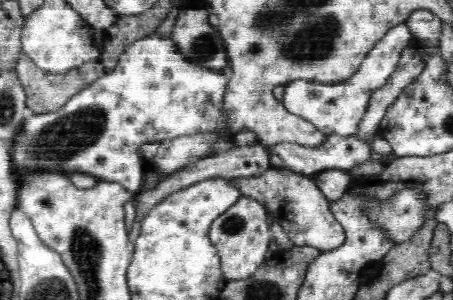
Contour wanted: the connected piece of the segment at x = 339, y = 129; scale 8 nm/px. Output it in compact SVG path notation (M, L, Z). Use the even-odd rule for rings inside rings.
M406 23L393 26L382 39L374 45L374 49L367 54L359 66L359 70L343 82L316 82L308 80L294 80L284 85L282 103L294 115L313 123L321 132L328 135L349 136L356 135L359 123L364 117L372 93L382 87L395 72L399 64L400 54L407 47L415 35Z

